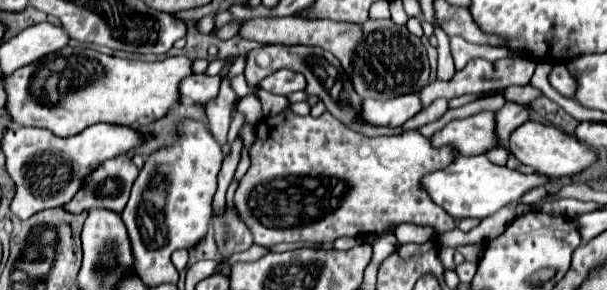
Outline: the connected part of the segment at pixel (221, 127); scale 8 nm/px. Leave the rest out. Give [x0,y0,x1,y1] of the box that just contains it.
[205,78,237,144]

